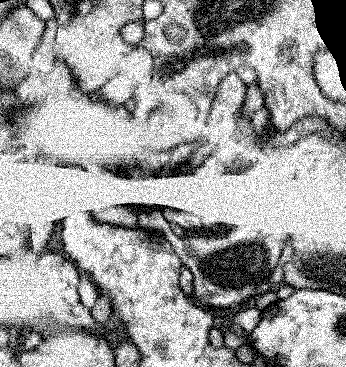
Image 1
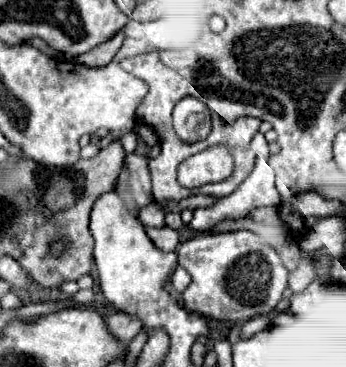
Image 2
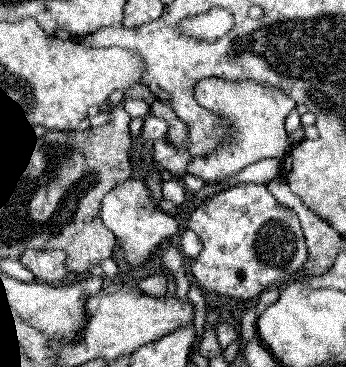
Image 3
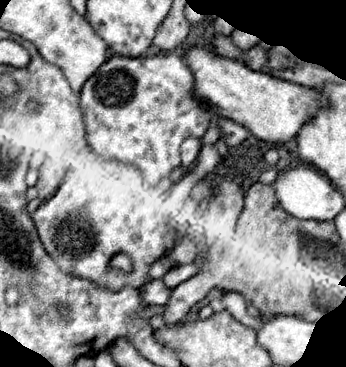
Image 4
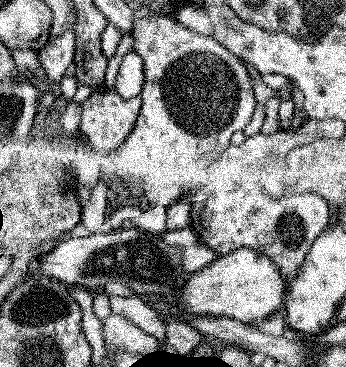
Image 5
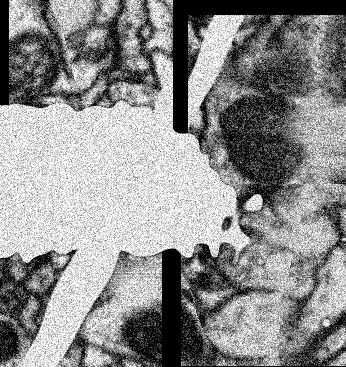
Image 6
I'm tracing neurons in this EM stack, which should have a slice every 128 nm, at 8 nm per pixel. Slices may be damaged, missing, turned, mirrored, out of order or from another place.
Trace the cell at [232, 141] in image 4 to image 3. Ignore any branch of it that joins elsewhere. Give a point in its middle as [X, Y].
[156, 285]

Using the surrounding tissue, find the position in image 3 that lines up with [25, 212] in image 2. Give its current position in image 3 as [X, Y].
[37, 191]

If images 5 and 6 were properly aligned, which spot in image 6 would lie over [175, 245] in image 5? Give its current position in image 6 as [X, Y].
[186, 307]

